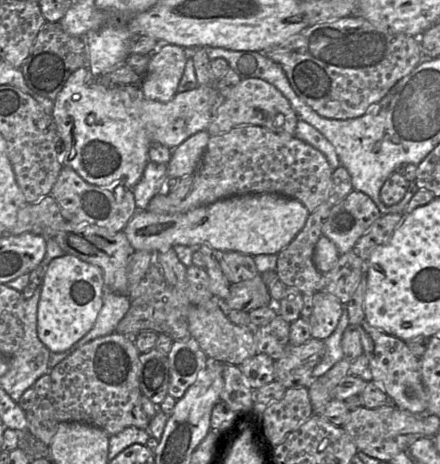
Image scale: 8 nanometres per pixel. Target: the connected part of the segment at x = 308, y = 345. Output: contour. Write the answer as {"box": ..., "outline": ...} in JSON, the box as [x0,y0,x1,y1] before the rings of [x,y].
{"box":[274,338,325,389],"outline":[[[310,338],[301,345],[287,344],[282,356],[274,362],[275,380],[286,389],[306,387],[313,379],[312,371],[325,353],[324,341]]]}

